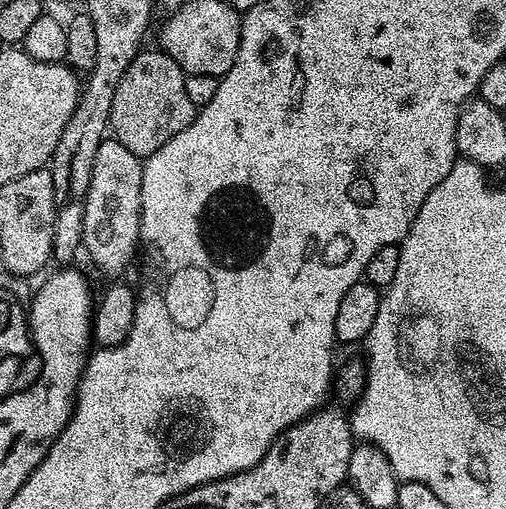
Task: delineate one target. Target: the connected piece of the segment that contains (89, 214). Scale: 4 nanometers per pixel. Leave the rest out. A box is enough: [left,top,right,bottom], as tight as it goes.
[82,137,143,273]

